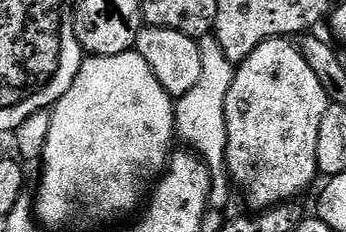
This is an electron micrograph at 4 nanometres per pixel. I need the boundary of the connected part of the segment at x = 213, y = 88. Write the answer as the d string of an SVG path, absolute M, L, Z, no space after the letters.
M214 33L206 34L198 39L201 52L201 76L191 91L185 92L175 102L175 128L180 139L191 142L190 149L202 158L211 172L210 205L223 210L231 202L232 181L227 168L227 116L225 100L229 96L229 88L233 88L233 80L237 69L236 63L225 56L221 44L215 39Z

